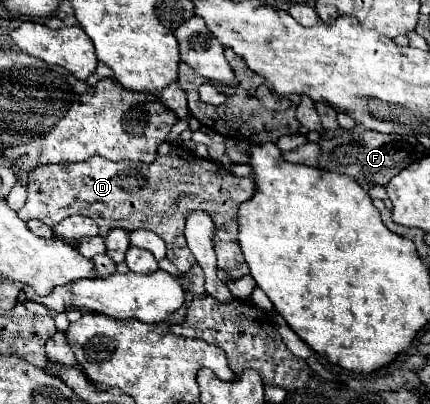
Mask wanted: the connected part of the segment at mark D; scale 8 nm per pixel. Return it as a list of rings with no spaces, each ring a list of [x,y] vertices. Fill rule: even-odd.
[[[160,152],[156,162],[110,162],[106,158],[90,158],[76,164],[44,164],[32,170],[28,176],[28,200],[18,210],[22,220],[38,218],[50,228],[60,220],[80,214],[98,218],[98,226],[106,232],[110,228],[126,230],[152,230],[166,242],[166,258],[180,270],[188,272],[194,264],[194,256],[184,238],[184,224],[190,212],[202,210],[214,222],[214,250],[218,258],[218,270],[224,270],[230,280],[238,280],[248,274],[248,266],[238,246],[236,212],[242,202],[254,196],[256,184],[252,176],[238,178],[218,162],[192,158],[182,160],[178,156]]]

